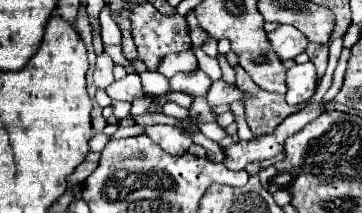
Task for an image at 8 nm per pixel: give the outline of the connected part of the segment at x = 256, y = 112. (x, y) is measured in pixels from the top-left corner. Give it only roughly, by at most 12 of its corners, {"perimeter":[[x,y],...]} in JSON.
{"perimeter":[[238,65],[236,85],[250,93],[244,101],[254,135],[272,133],[304,105],[254,85]]}

